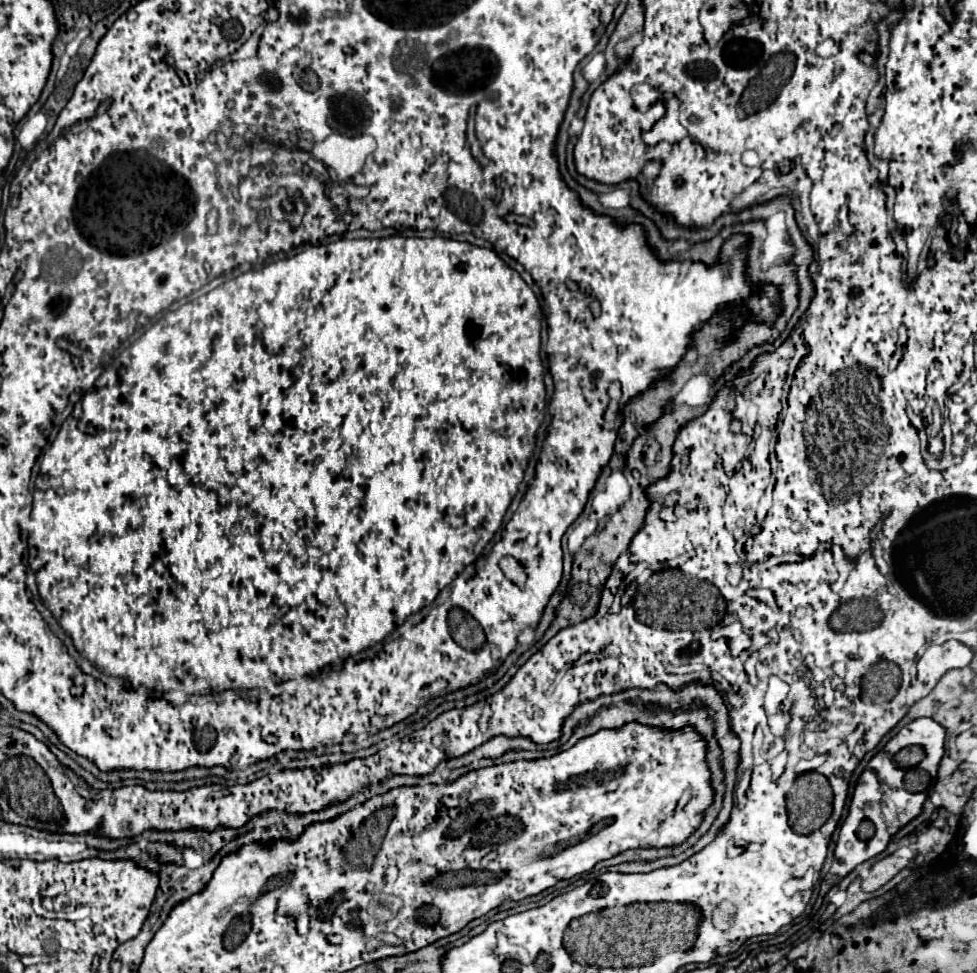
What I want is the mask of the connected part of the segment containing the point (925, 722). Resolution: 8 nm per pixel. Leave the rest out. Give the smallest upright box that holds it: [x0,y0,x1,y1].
[888,717,946,777]

